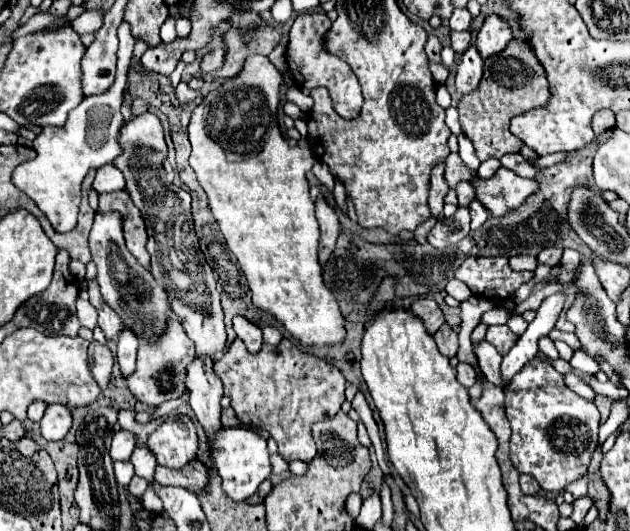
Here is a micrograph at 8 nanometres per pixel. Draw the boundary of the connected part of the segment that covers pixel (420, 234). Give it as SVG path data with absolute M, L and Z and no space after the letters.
M428 218L426 222L422 222L416 230L414 230L414 238L416 238L416 242L418 244L426 244L426 236L428 236L428 232L430 232L430 228L434 226L434 218Z

